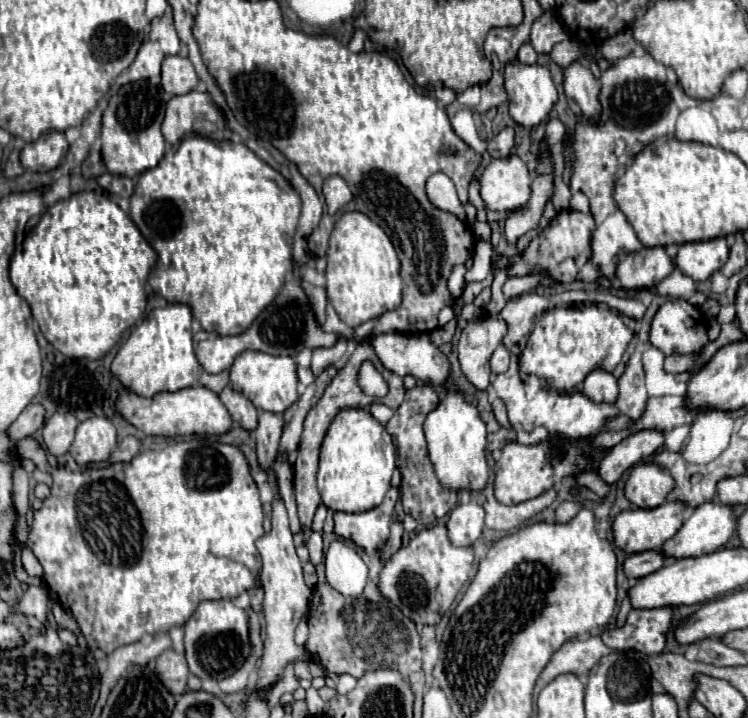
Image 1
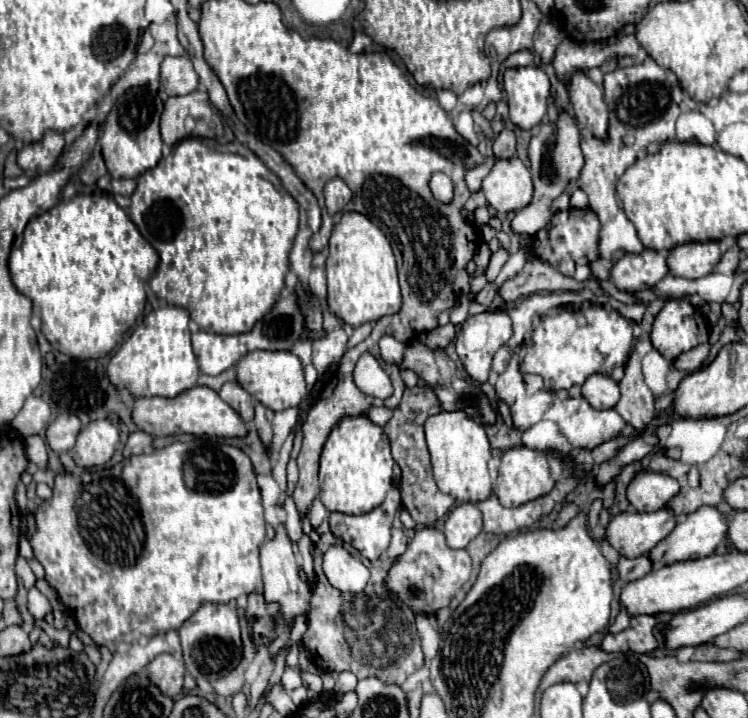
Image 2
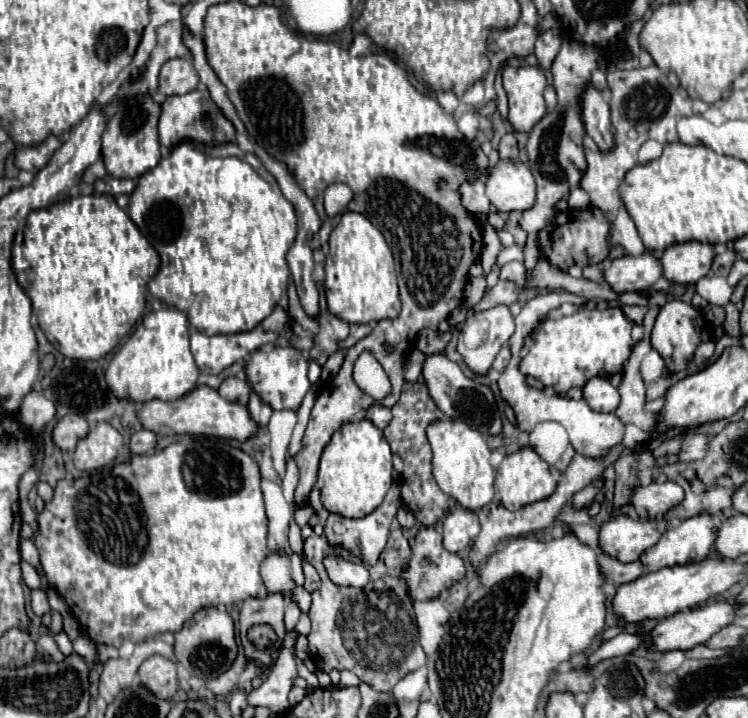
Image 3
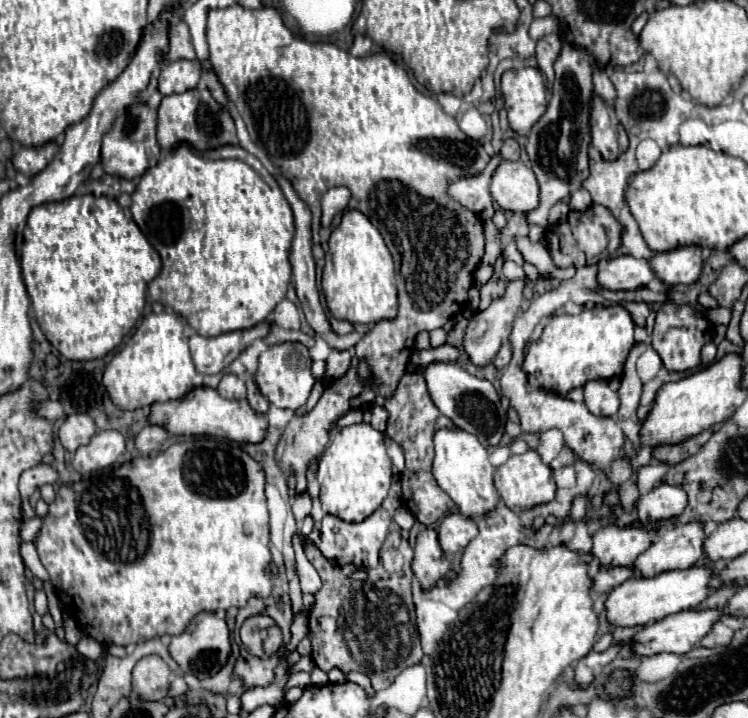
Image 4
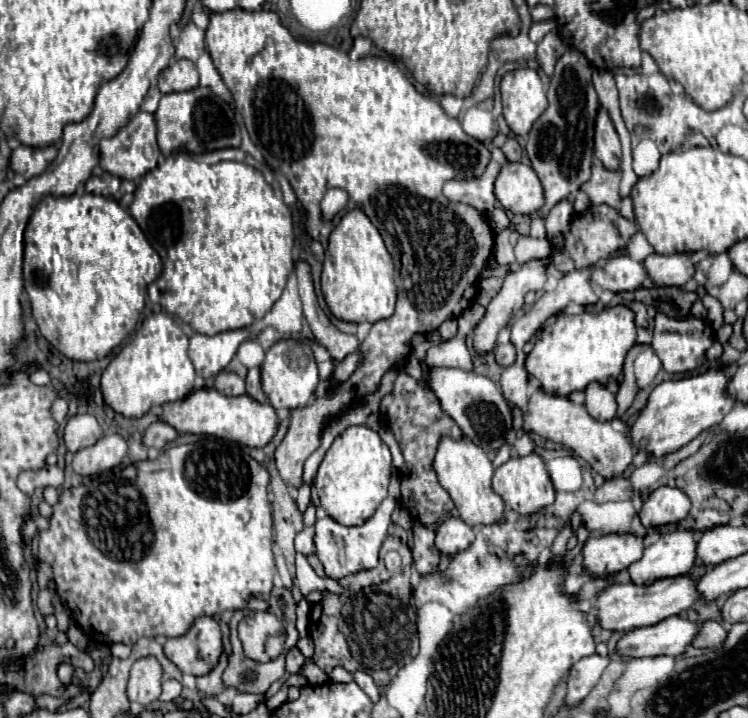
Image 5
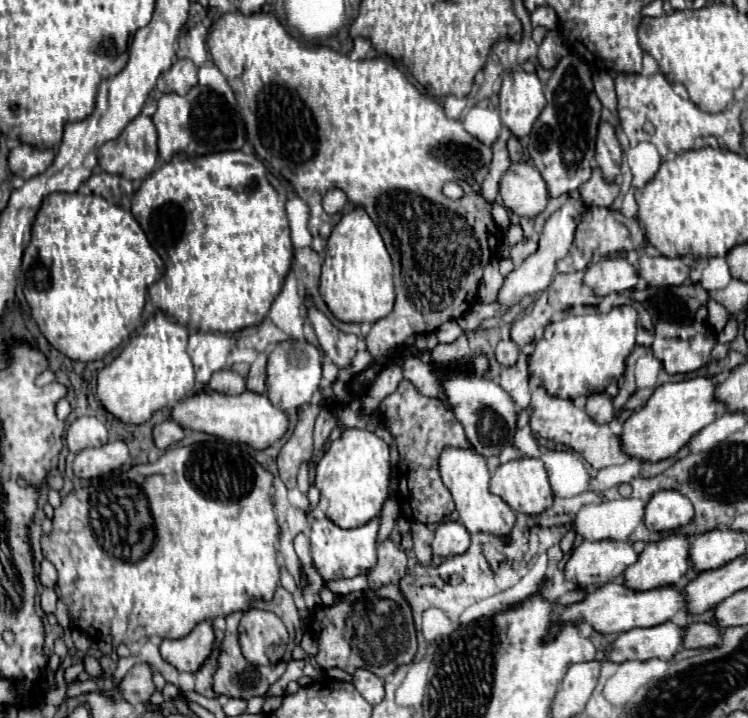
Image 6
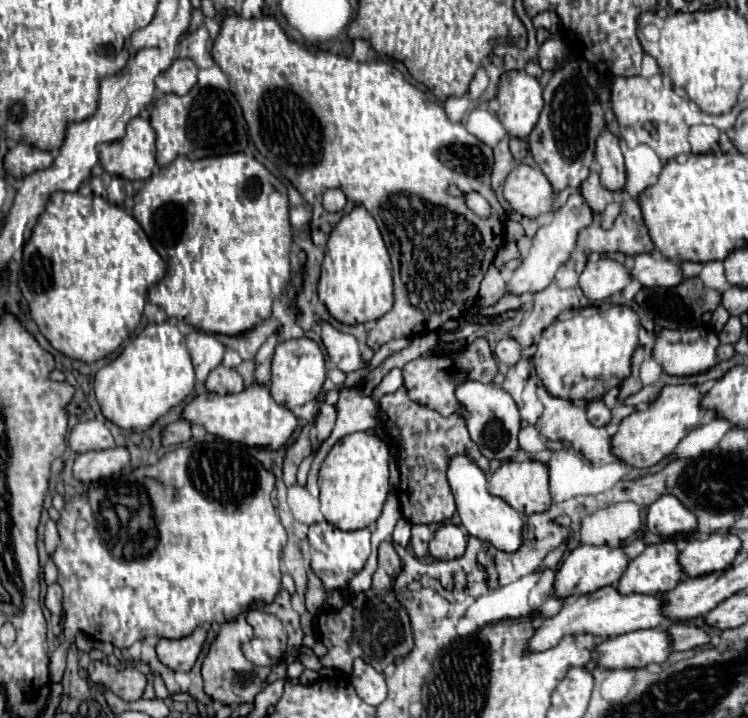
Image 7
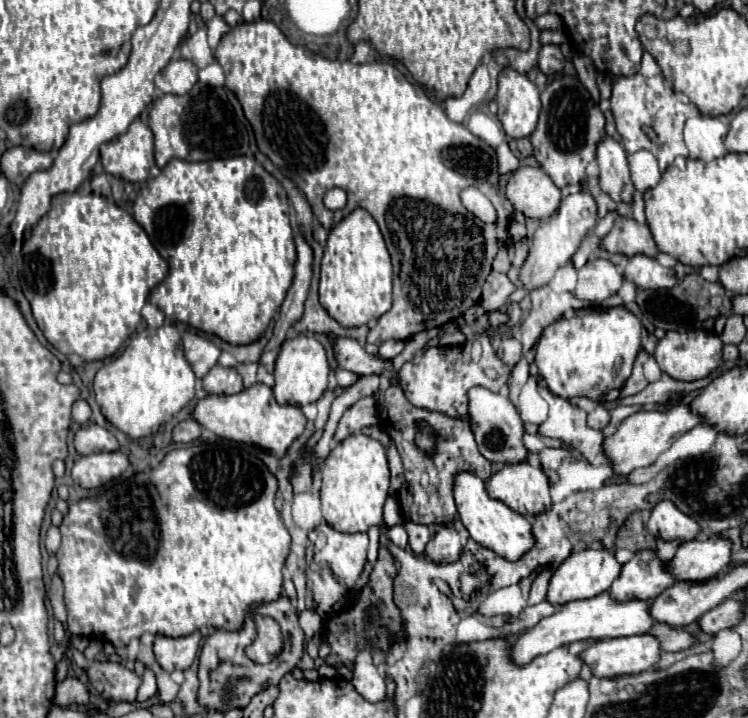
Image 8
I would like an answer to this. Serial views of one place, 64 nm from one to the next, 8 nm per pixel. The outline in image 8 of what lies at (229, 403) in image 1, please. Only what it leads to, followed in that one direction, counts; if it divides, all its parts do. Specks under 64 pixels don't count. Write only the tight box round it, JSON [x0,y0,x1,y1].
[202,368,242,394]

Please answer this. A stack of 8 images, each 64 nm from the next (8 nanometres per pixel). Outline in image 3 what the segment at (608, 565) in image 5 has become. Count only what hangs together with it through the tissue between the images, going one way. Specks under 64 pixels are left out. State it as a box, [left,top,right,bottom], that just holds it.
[598,516,664,562]

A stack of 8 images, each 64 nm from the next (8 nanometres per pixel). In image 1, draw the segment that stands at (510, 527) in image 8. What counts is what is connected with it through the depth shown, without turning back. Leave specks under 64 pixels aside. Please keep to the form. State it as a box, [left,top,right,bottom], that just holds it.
[424,392,488,492]

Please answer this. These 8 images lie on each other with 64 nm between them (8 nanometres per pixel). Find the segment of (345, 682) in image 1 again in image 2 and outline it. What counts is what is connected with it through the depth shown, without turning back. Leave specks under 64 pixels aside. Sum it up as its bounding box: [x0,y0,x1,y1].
[334,672,358,694]

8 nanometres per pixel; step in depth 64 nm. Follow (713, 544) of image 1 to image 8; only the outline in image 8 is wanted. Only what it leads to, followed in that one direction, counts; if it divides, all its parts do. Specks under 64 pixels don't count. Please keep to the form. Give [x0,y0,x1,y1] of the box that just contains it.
[608,550,674,600]

